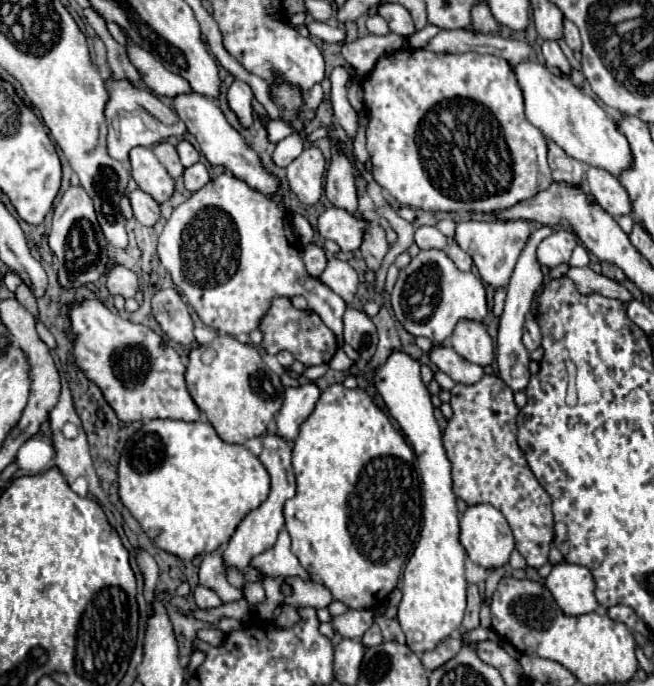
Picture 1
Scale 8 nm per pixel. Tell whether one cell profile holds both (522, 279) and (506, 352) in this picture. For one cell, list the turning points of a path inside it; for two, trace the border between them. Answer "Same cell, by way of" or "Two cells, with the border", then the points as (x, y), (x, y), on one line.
Same cell, by way of (511, 318)

